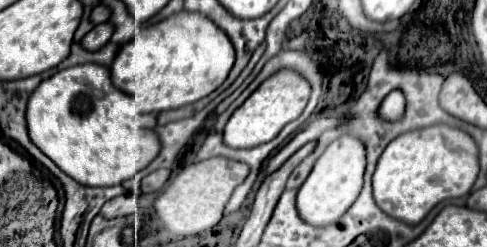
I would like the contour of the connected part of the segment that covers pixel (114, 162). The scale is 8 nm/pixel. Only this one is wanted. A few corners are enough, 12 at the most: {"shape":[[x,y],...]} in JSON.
{"shape":[[104,64],[44,80],[32,142],[84,186],[114,186],[160,152],[148,128],[108,126]]}

